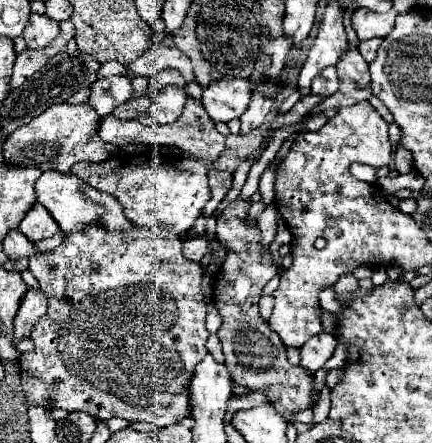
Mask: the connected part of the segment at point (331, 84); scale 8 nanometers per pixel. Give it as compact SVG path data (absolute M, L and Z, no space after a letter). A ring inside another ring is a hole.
M323 68L311 82L311 94L315 96L331 96L339 88L339 80L335 74L335 68Z

